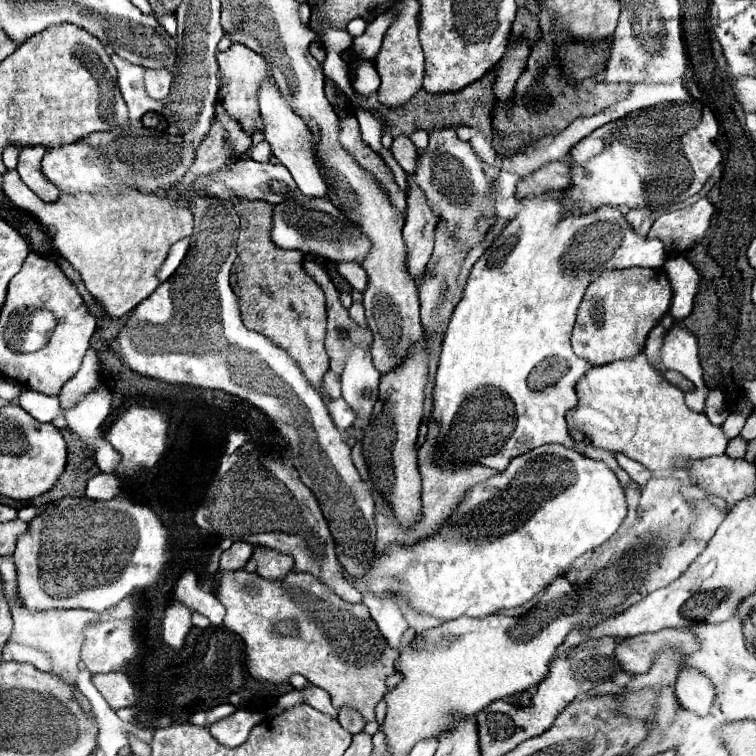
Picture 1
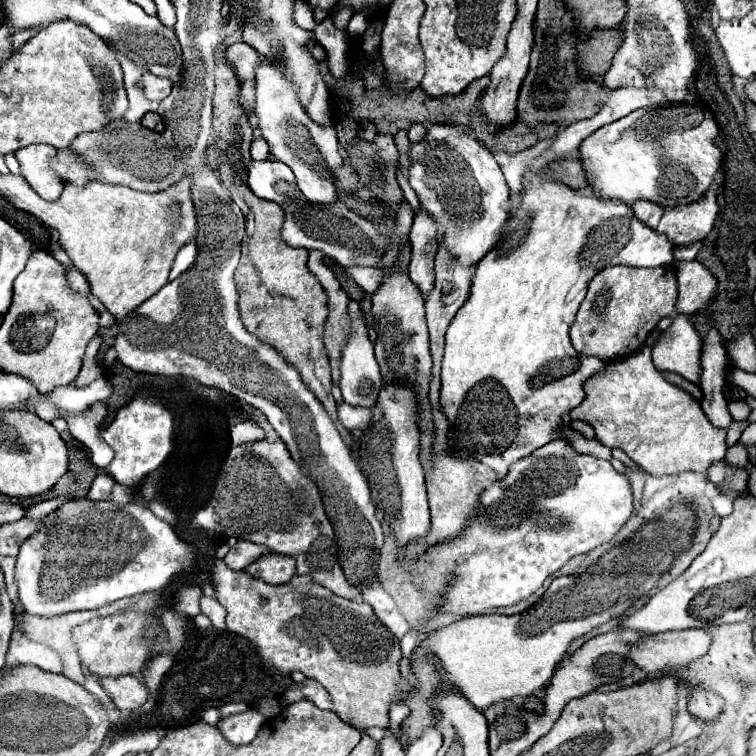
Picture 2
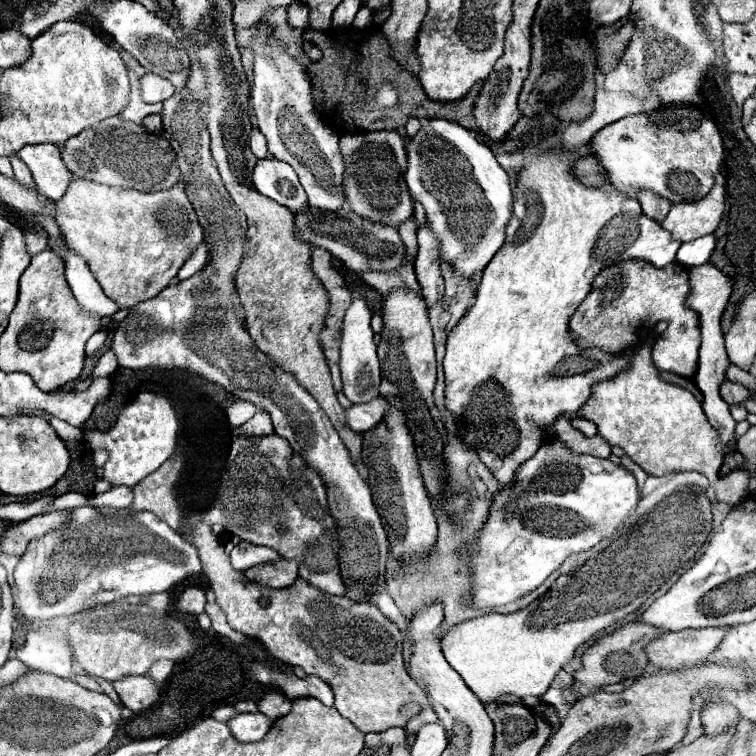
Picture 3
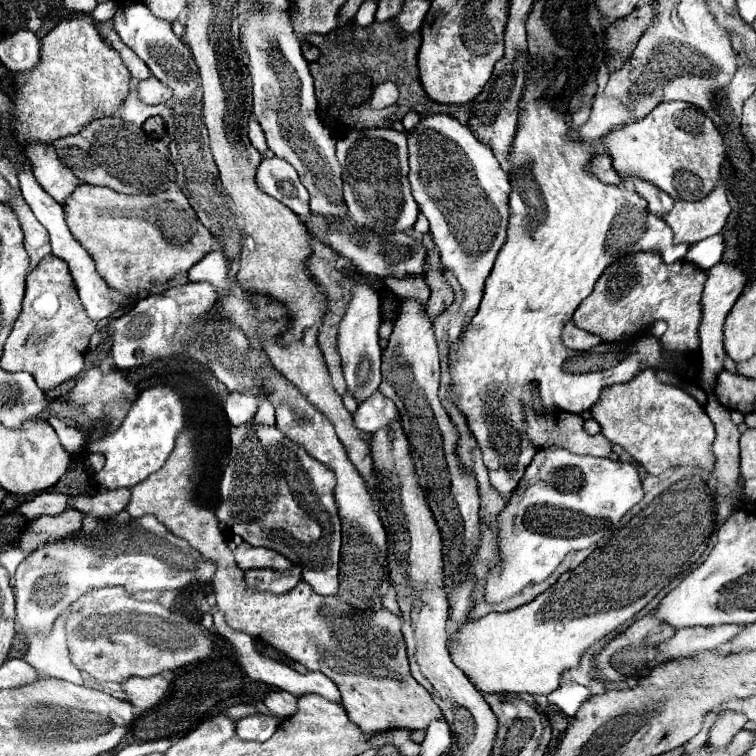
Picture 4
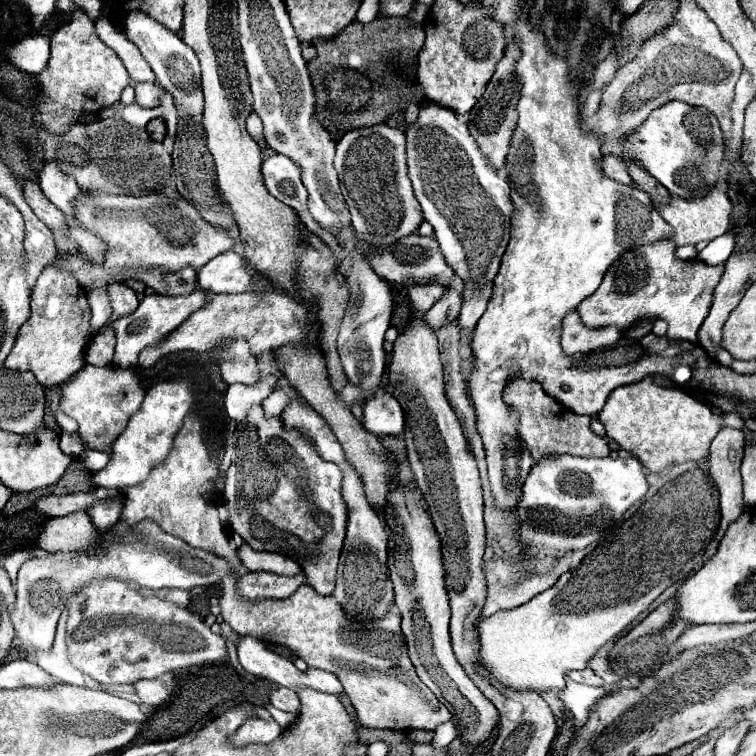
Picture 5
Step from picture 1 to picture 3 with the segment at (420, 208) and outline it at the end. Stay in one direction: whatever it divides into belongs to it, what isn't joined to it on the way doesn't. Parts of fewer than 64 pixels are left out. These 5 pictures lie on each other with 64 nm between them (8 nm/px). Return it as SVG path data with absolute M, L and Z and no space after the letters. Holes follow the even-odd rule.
M428 226L418 228L416 276L422 286L422 296L428 306L434 306L444 296L444 278L440 274L440 250L434 232Z

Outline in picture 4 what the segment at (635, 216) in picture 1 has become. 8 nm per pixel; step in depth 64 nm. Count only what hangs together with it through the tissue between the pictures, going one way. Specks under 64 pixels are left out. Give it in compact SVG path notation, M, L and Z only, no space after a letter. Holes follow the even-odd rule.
M632 178L632 182L634 182L636 192L648 200L648 210L650 212L654 212L656 216L664 216L666 212L672 210L674 200L666 192L662 192L660 188L654 188L654 184L648 184L646 180Z

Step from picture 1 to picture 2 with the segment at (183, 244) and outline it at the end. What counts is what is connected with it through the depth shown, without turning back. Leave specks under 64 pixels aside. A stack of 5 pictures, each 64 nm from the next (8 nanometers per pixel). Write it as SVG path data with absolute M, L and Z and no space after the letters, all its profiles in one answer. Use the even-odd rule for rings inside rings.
M192 242L192 244L186 244L180 248L176 260L174 260L174 266L172 266L172 272L170 272L170 280L176 280L176 276L184 274L186 270L190 270L196 262L196 256L198 256L198 244Z

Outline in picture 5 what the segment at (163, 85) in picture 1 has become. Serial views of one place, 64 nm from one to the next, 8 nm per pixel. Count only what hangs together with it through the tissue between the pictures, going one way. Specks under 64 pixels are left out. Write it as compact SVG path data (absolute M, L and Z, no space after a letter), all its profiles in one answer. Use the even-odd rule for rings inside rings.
M140 82L136 84L136 102L142 108L156 108L160 104L160 86L150 84L150 82Z

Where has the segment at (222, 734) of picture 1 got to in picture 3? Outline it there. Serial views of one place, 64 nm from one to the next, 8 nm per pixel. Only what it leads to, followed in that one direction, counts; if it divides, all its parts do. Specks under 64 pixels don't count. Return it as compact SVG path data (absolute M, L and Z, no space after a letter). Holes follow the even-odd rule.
M238 714L228 722L232 734L240 742L258 742L268 734L268 728L272 728L272 720L262 714Z

